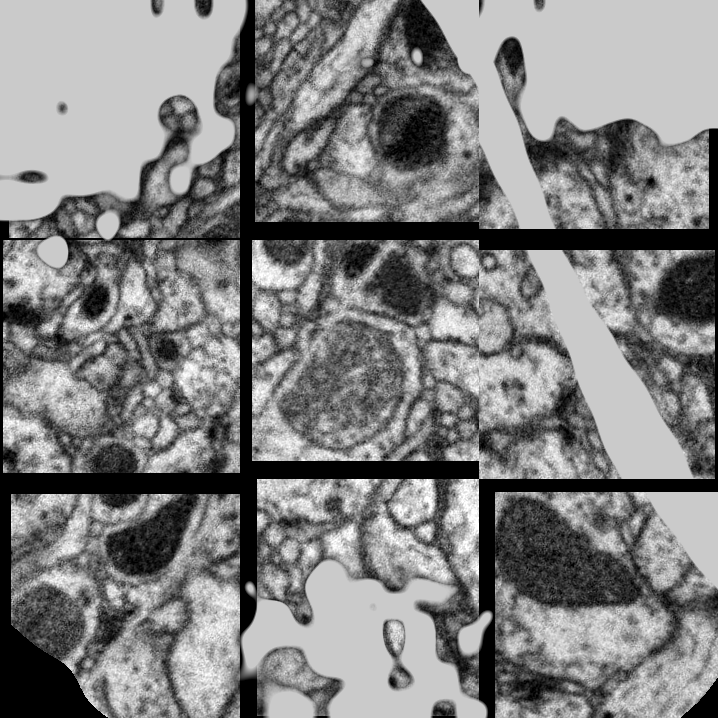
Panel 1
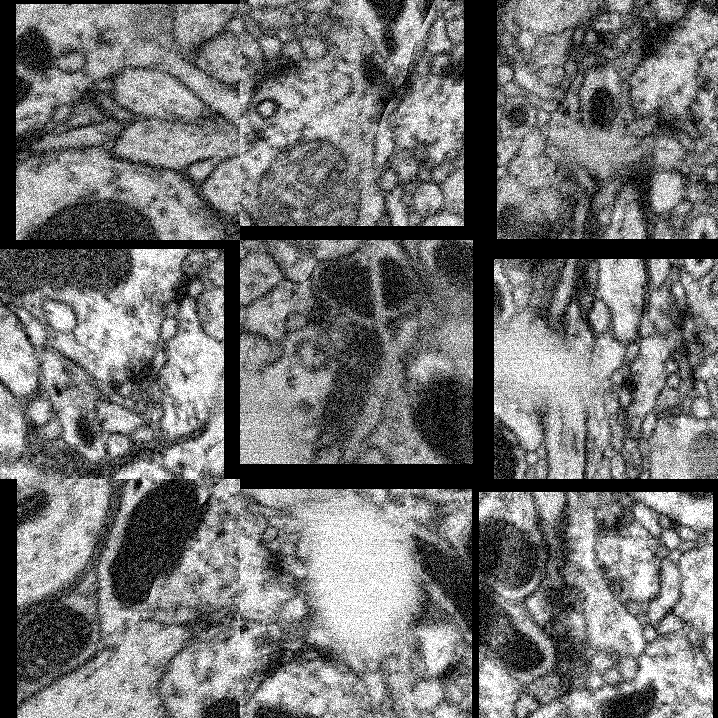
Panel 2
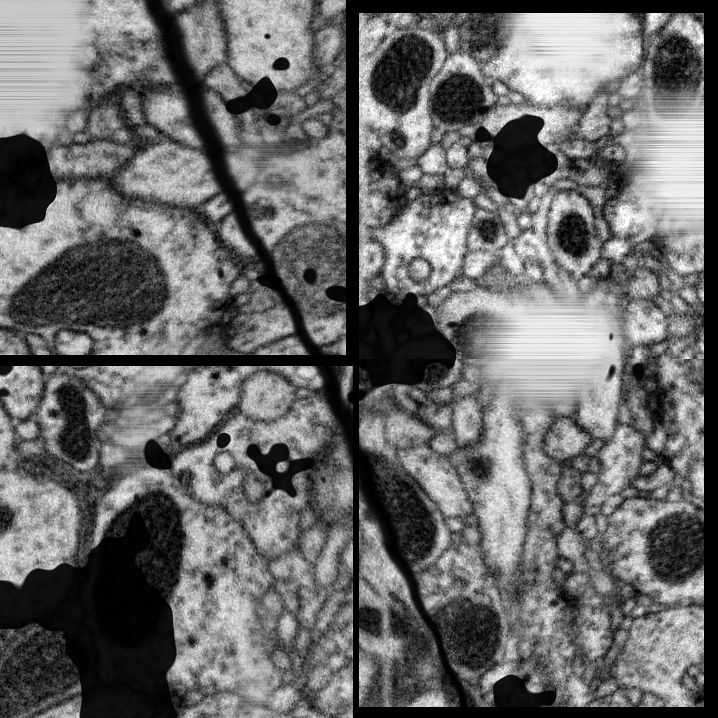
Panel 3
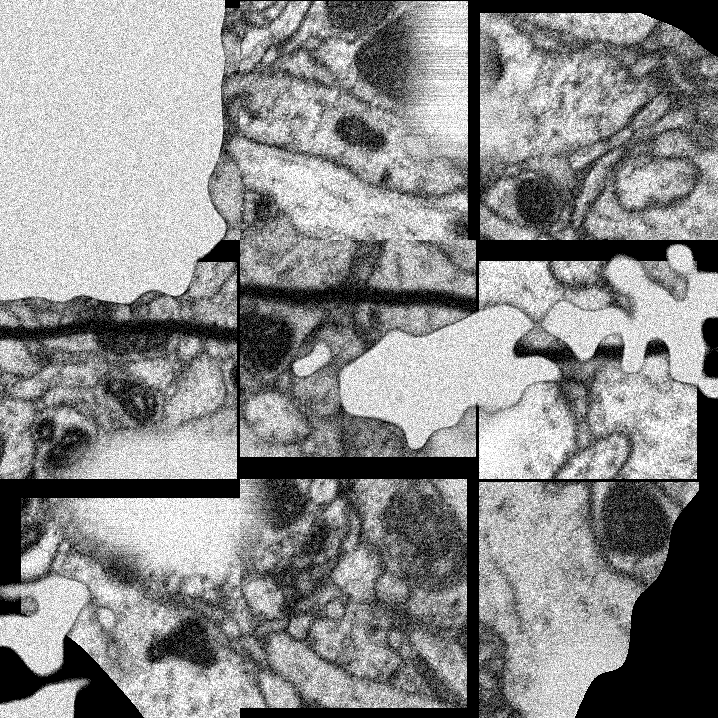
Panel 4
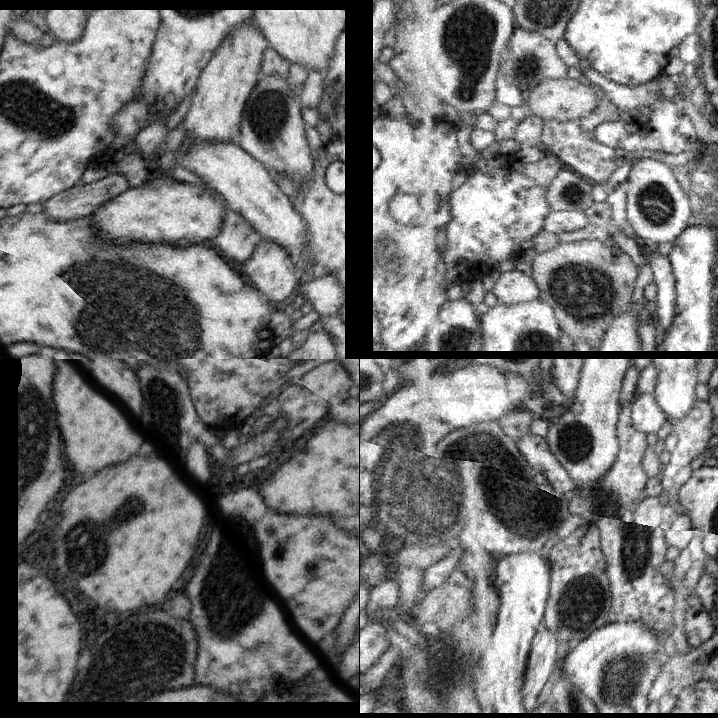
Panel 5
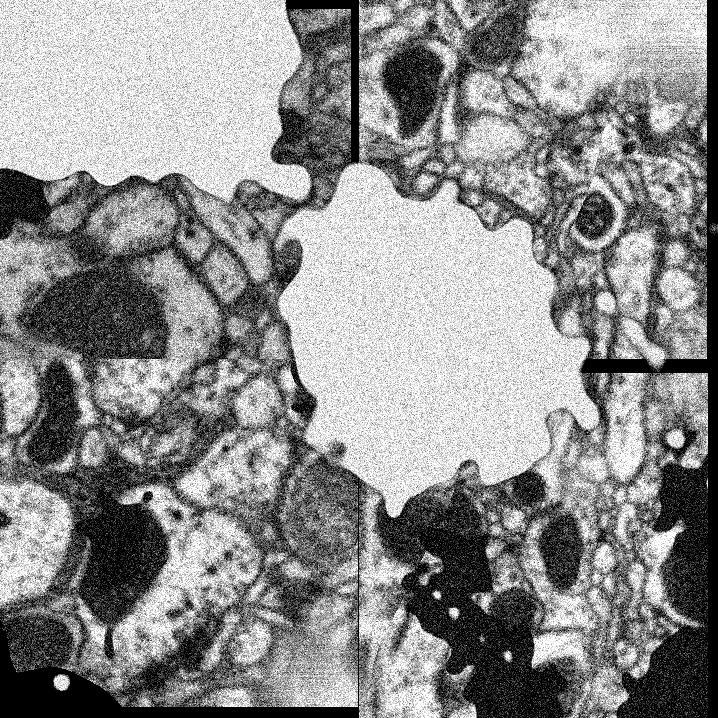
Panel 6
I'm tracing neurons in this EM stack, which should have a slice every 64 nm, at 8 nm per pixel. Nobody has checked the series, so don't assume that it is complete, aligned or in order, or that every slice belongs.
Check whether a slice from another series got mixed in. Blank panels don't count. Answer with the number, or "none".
4

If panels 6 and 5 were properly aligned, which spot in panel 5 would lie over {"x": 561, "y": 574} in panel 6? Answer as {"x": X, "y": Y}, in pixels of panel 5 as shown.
{"x": 637, "y": 551}

